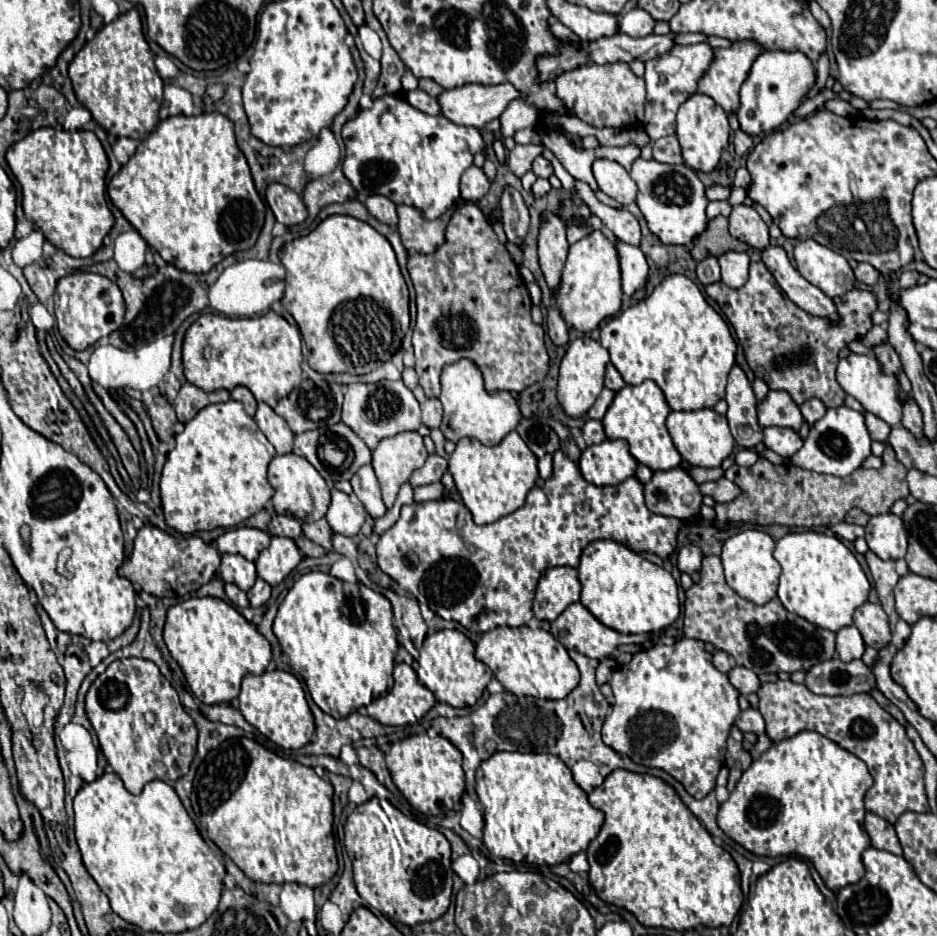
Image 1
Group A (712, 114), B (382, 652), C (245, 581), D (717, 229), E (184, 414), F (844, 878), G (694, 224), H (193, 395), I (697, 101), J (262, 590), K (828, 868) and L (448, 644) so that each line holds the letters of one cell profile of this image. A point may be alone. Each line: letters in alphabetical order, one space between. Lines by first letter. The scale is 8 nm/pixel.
A I
B
C
D
E H
F K
G
J
L

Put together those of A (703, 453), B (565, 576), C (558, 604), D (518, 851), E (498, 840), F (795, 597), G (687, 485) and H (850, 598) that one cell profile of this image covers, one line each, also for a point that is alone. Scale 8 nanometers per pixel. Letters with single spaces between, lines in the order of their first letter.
A
B C
D E
F H
G

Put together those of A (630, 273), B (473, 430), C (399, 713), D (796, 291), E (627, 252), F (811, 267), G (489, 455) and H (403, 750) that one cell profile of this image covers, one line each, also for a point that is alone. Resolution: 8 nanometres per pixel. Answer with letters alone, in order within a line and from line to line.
A E
B
C
D
F
G
H

